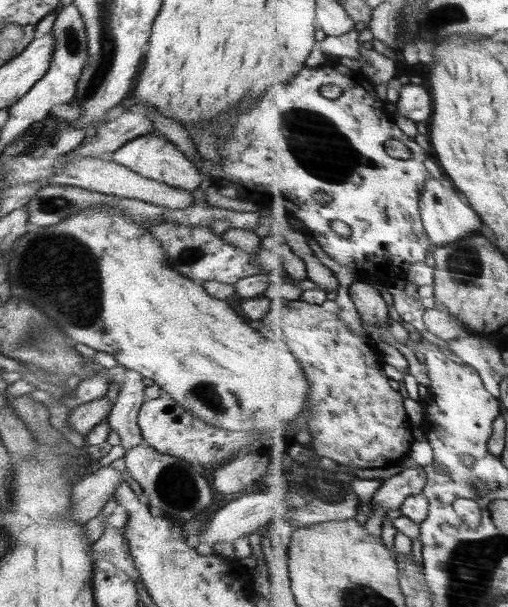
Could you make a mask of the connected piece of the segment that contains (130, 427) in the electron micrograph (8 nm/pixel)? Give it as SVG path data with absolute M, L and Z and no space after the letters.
M130 369L124 370L118 398L107 414L108 424L120 437L124 450L144 443L137 418L147 398L144 394L147 384L148 381L140 373Z

